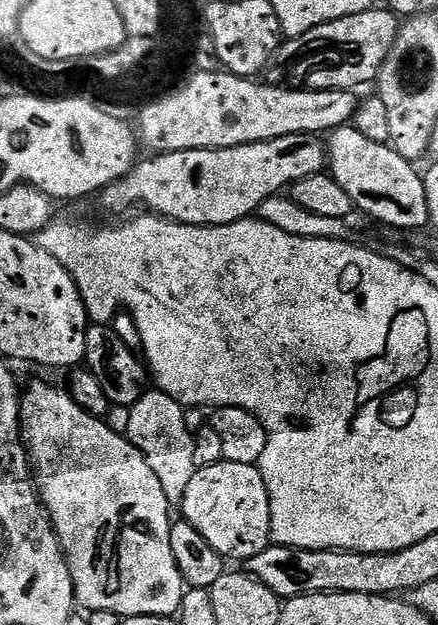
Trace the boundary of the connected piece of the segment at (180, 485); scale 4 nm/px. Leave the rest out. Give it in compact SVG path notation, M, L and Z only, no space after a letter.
M156 388L148 389L144 396L128 409L126 438L151 465L159 478L168 505L180 505L191 479L199 469L195 464L194 433L187 428L186 409L180 401Z

